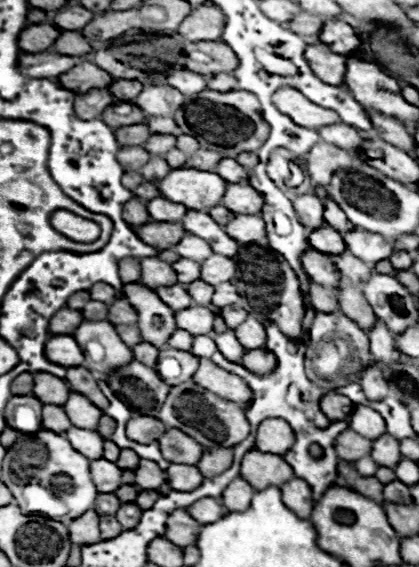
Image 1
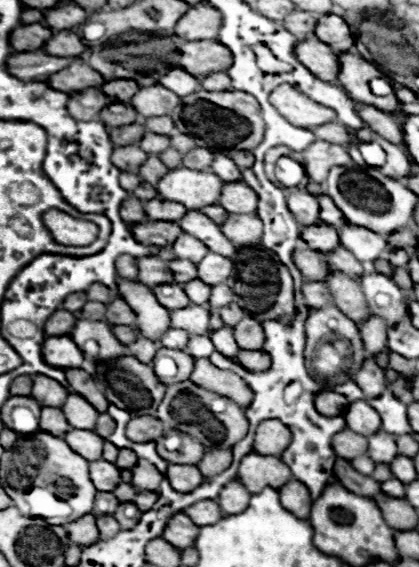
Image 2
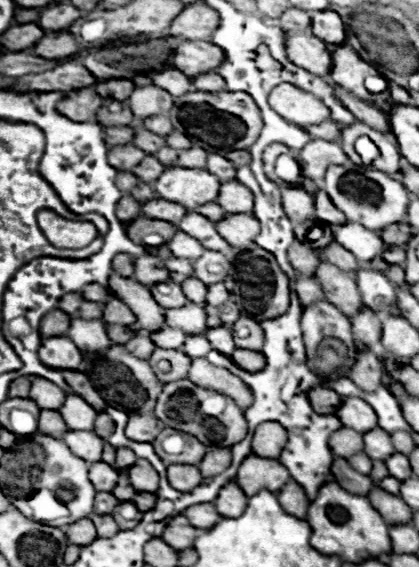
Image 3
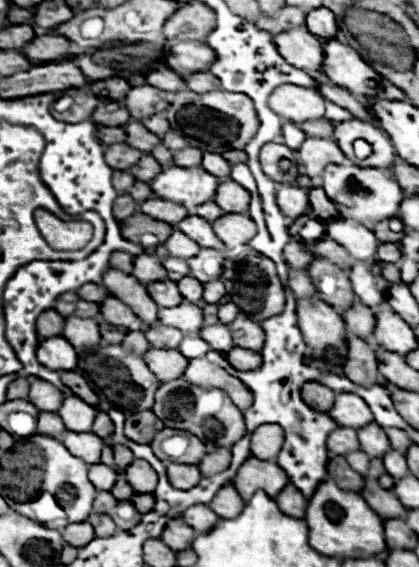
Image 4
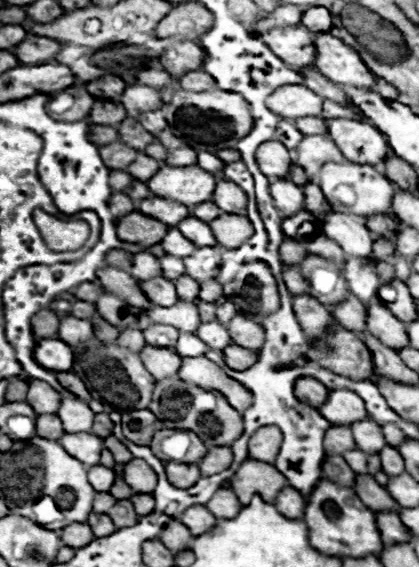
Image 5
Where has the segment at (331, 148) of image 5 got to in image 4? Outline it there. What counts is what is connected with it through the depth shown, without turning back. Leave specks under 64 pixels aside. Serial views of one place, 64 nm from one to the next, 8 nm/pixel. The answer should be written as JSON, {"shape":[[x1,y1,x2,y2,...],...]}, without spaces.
{"shape":[[306,138,296,154,296,166,300,174,316,178,324,172,328,162,344,162,346,156,332,138]]}

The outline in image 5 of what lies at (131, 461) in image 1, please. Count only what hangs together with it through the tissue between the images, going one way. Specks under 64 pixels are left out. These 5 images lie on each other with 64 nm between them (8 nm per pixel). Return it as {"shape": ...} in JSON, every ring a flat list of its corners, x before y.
{"shape":[[106,436,104,438,104,446,114,454,114,460,118,464,124,464,124,462,130,462,132,460,132,454,128,452,128,448,120,440,116,440,114,436]]}

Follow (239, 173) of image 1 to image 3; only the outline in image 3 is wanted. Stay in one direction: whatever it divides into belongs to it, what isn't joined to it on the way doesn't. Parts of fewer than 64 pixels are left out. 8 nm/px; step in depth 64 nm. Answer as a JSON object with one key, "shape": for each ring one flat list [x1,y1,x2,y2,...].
{"shape":[[208,154,208,162,206,162,206,170,216,174,220,178,220,182,226,180,234,180,236,178,236,168,230,160,226,160,220,154]]}

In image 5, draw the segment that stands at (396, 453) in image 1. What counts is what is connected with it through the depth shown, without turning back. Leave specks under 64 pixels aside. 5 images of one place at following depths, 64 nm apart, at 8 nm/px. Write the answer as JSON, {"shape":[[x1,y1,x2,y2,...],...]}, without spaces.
{"shape":[[372,418,356,422,348,428,352,430,352,436,354,436,354,442,356,442,358,450,362,450,366,454,378,454,378,450,382,450,386,446,382,428]]}

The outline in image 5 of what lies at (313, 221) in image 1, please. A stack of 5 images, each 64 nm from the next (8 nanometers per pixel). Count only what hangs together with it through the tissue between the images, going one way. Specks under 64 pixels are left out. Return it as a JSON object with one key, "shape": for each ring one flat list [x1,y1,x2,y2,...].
{"shape":[[278,178,270,182,270,194,274,198,274,204,278,210,284,212,284,216,296,214,304,210,304,192,300,186,296,186,288,178]]}

